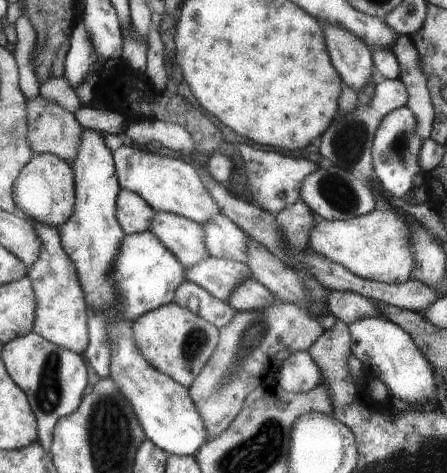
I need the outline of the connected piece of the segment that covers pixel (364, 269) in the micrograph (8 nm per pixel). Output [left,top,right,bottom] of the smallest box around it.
[308,208,415,285]

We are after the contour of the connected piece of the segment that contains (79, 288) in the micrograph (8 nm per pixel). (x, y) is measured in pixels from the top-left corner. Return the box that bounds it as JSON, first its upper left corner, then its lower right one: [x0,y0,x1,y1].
[29,218,91,354]

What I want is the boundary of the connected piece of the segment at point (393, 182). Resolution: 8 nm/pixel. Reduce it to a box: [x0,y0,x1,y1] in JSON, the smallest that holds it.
[371,105,424,199]

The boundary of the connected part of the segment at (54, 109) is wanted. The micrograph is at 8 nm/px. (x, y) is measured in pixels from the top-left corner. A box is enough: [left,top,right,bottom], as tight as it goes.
[29,96,85,164]

